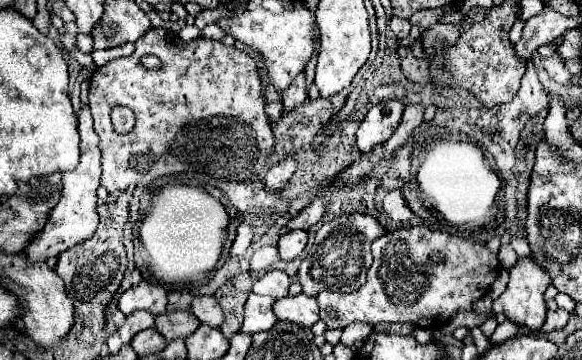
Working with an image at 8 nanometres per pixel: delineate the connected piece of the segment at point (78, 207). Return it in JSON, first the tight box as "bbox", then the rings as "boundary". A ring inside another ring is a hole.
{"bbox":[24,105,100,263],"boundary":[[[82,105],[82,111],[78,115],[78,133],[80,133],[80,163],[74,171],[62,173],[62,197],[58,205],[50,211],[50,219],[42,231],[38,231],[28,245],[24,247],[24,255],[28,263],[48,261],[50,257],[58,257],[66,249],[78,245],[80,241],[86,241],[92,237],[92,233],[98,227],[98,213],[96,213],[96,189],[100,187],[100,149],[98,149],[98,135],[92,129],[92,115],[88,105]]]}

